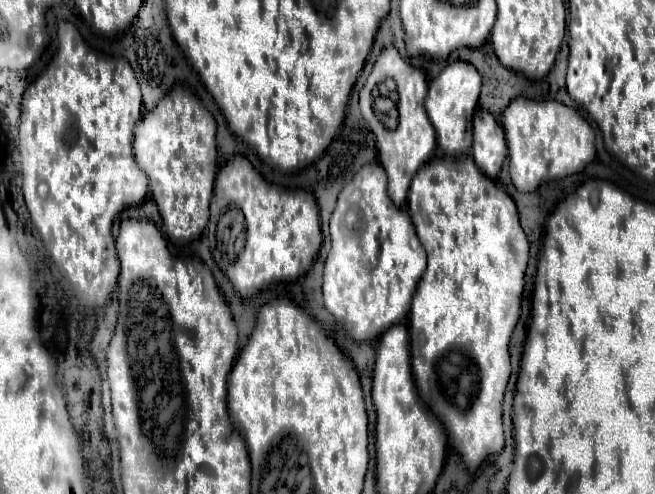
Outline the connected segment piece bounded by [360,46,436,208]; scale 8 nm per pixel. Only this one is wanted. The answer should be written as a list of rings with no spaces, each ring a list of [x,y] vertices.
[[[394,46],[382,50],[364,88],[360,90],[360,112],[376,138],[378,162],[388,176],[388,196],[398,208],[406,204],[412,176],[430,160],[436,148],[436,132],[428,122],[428,114],[424,114],[424,94],[428,94],[426,76],[404,62]]]

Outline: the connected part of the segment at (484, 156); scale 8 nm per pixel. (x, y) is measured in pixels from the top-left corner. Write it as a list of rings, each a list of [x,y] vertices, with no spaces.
[[[478,110],[474,114],[472,130],[474,130],[472,158],[484,176],[496,178],[508,154],[504,130],[488,110]]]

